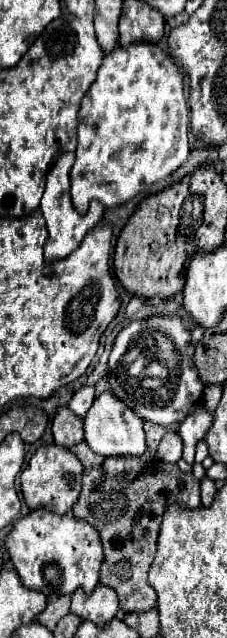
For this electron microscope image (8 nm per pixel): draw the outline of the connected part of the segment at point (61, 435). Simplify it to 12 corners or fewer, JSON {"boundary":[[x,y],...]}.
{"boundary":[[60,407],[52,421],[56,445],[84,441],[84,419]]}

